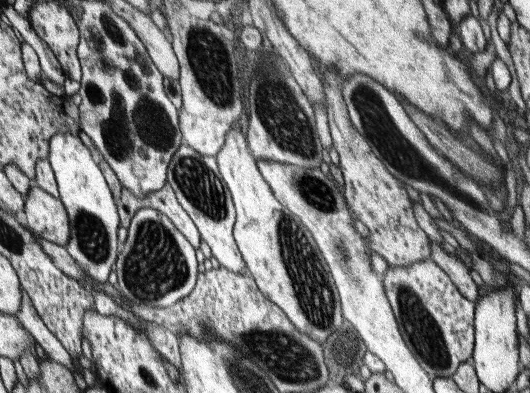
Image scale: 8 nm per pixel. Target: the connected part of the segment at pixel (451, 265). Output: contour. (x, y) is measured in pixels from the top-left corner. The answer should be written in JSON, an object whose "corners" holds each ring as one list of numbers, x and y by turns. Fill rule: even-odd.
{"corners":[[429,238,429,258,431,258,443,272,447,272,447,278,453,282,453,286,457,288,457,292,459,292,463,298,471,300,471,304,475,304,479,286,475,286,475,282,471,280,469,268,465,268,459,258,455,258,453,254,449,254,445,246,439,246,439,244,437,244,435,240,431,240,431,238]]}

